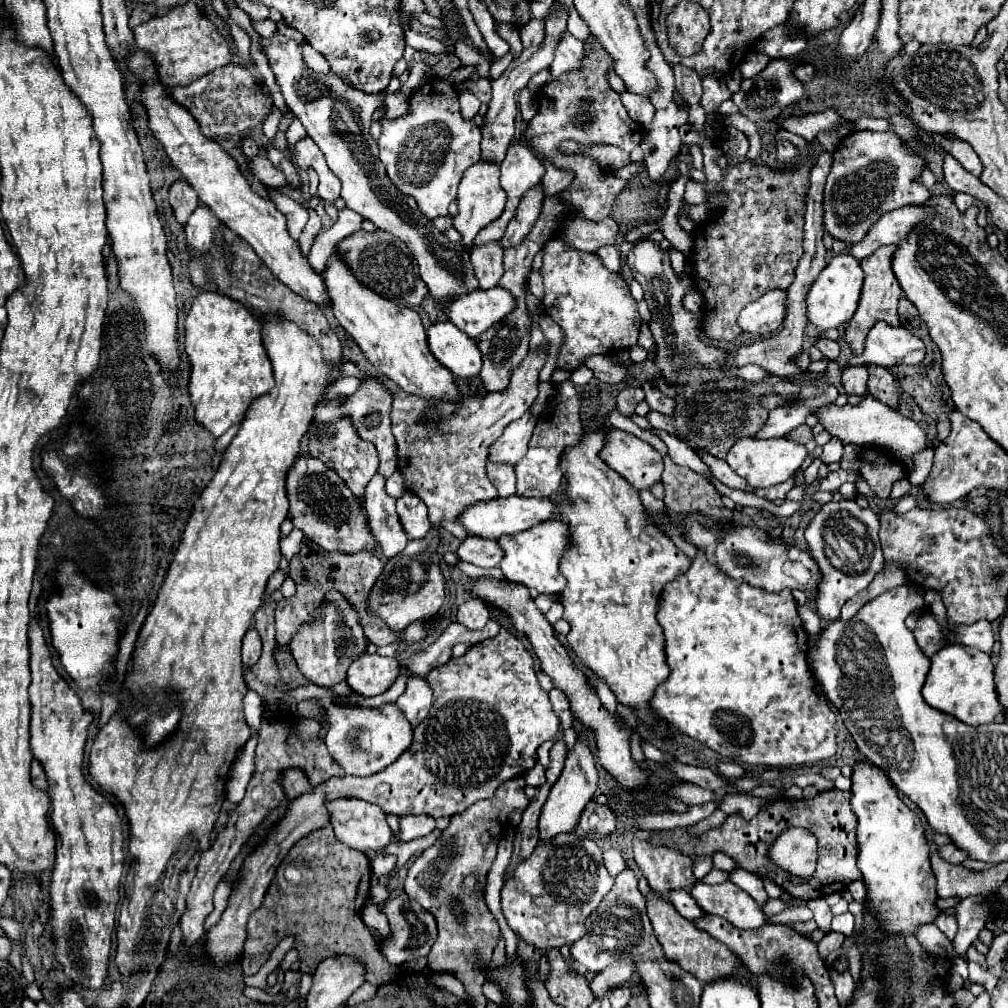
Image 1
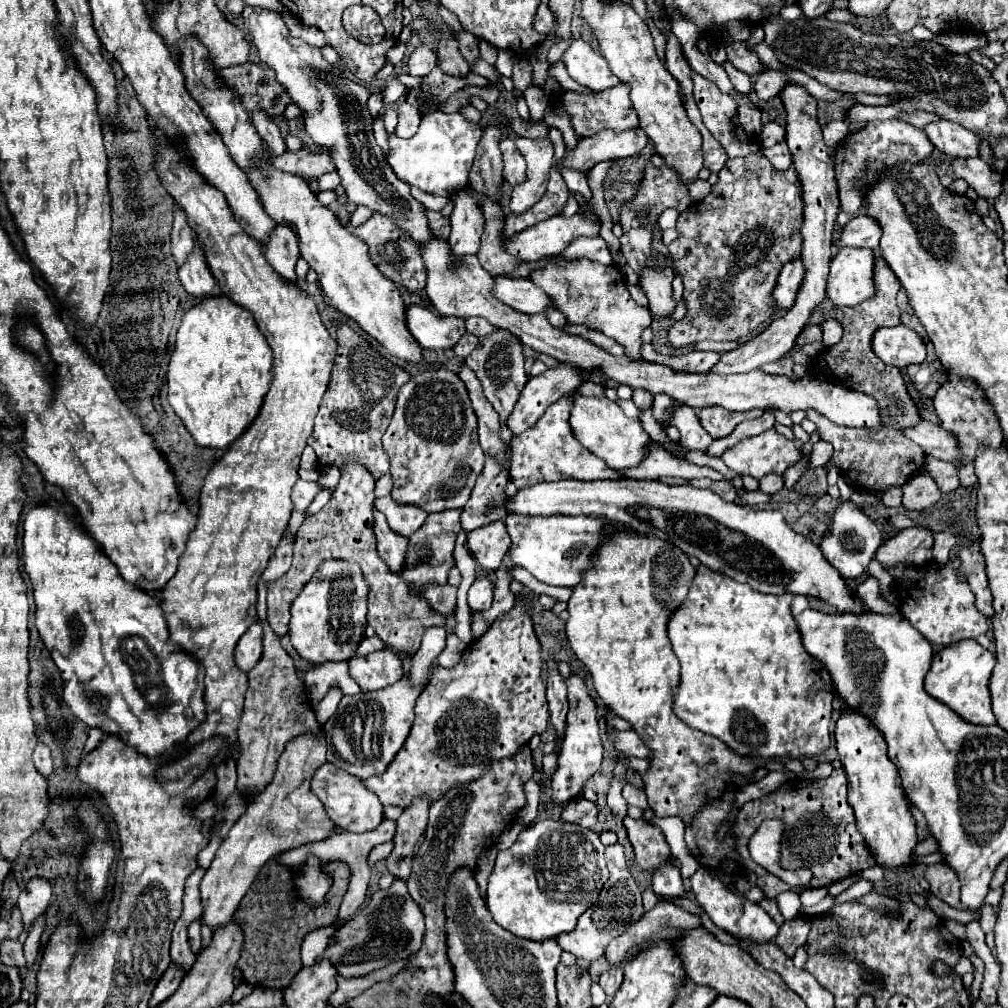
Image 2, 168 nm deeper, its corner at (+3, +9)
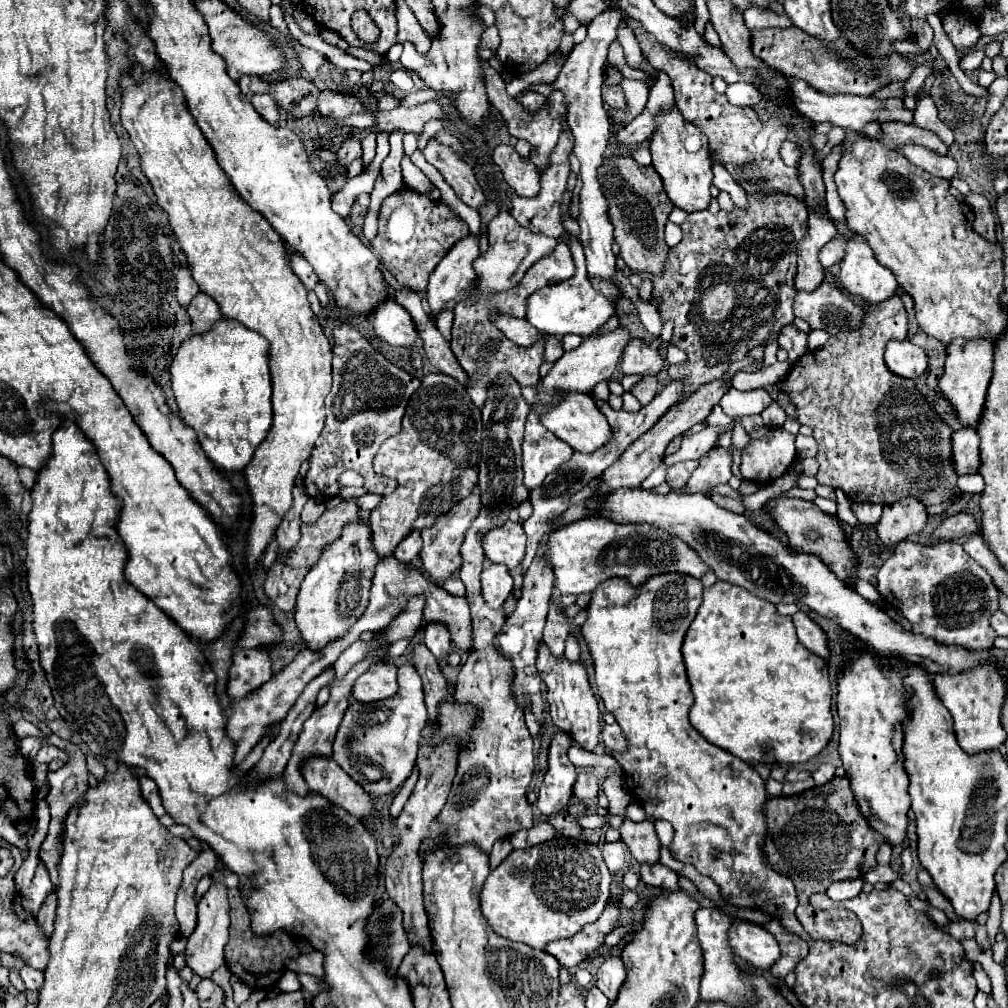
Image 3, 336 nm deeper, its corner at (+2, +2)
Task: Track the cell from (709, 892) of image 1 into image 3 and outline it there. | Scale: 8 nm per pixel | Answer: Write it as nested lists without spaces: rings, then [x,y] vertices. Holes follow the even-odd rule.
[[[734,920],[728,938],[734,954],[750,962],[754,968],[768,970],[780,958],[780,946],[776,938],[760,924],[748,920]]]

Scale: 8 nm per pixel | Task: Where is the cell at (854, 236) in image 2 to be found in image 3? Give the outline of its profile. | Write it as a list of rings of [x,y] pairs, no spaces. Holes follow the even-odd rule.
[[[832,238],[820,252],[820,264],[824,268],[830,268],[832,264],[838,264],[844,258],[848,238]]]

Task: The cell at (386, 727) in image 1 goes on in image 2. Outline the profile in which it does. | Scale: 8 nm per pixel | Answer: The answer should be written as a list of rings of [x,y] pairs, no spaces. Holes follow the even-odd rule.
[[[401,677],[401,681],[397,681],[395,685],[389,685],[385,689],[379,691],[367,691],[367,693],[357,693],[357,695],[345,695],[337,707],[337,713],[323,725],[323,731],[327,735],[327,743],[329,743],[329,751],[327,751],[327,759],[337,765],[339,769],[345,769],[347,773],[359,777],[359,779],[369,779],[373,775],[381,775],[385,773],[385,769],[389,767],[389,763],[395,759],[395,755],[399,753],[399,749],[403,747],[411,723],[413,723],[413,707],[417,697],[421,695],[423,689],[415,687],[409,677]],[[331,729],[343,729],[349,739],[351,739],[351,747],[355,751],[355,759],[347,761],[343,759],[335,745],[331,743]]]

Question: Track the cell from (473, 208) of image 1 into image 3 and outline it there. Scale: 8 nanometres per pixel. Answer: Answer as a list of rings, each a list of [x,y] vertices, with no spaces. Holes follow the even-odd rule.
[[[468,234],[436,266],[436,272],[432,272],[428,282],[428,302],[432,308],[432,316],[444,310],[446,304],[454,300],[458,292],[476,278],[476,270],[472,270],[472,262],[476,260],[476,256],[480,256],[478,236]]]

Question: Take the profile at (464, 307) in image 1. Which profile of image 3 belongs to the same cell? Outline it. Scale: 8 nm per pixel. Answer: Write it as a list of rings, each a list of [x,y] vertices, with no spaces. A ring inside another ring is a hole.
[[[564,232],[564,236],[568,238],[566,244],[570,246],[570,252],[574,256],[576,274],[560,284],[554,284],[552,288],[540,288],[540,292],[534,292],[532,296],[528,296],[526,320],[546,334],[564,336],[570,332],[570,334],[578,334],[584,338],[584,336],[590,336],[596,328],[600,328],[616,310],[614,310],[614,304],[610,300],[606,300],[600,292],[596,292],[590,286],[588,274],[586,274],[584,252],[582,252],[582,244],[578,242],[578,238],[572,232]]]

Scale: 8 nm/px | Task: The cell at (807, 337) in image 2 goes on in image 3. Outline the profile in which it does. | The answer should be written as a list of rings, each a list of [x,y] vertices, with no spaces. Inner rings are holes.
[[[792,324],[782,328],[778,344],[780,344],[780,348],[786,348],[792,362],[796,362],[802,354],[808,352],[808,336],[804,332],[800,332],[798,328],[794,328]]]

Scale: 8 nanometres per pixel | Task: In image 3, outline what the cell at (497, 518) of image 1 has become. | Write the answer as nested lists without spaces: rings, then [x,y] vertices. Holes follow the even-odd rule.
[[[618,488],[604,496],[588,498],[586,508],[590,510],[590,516],[612,518],[616,524],[654,524],[656,528],[692,546],[692,550],[710,566],[718,580],[742,586],[772,604],[806,604],[810,610],[830,618],[842,630],[860,638],[876,652],[922,664],[930,674],[962,672],[990,658],[988,652],[968,652],[960,646],[942,646],[930,638],[904,630],[882,608],[870,604],[852,586],[842,582],[818,556],[792,552],[770,532],[752,524],[744,514],[734,514],[714,504],[710,496],[688,492],[658,494],[644,488]]]

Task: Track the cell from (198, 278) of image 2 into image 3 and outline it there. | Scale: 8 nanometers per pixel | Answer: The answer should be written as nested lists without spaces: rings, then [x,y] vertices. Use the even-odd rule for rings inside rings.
[[[198,292],[196,294],[196,300],[192,300],[192,304],[188,306],[188,314],[192,318],[192,332],[198,334],[198,332],[206,332],[210,330],[210,326],[222,316],[216,300],[212,300],[208,294],[204,292]]]

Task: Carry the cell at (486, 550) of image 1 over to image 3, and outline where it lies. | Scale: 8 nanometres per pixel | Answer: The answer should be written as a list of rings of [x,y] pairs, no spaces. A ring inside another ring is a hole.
[[[508,520],[504,526],[494,528],[492,532],[488,532],[488,536],[484,536],[482,548],[484,556],[492,564],[504,564],[508,568],[516,568],[524,558],[526,550],[526,534],[522,530],[522,524]]]

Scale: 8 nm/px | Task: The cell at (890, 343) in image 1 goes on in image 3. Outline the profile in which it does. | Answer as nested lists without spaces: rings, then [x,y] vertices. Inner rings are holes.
[[[890,340],[886,346],[884,358],[886,358],[886,366],[896,376],[902,376],[902,378],[916,378],[924,374],[928,368],[926,352],[908,340],[902,340],[902,342]]]

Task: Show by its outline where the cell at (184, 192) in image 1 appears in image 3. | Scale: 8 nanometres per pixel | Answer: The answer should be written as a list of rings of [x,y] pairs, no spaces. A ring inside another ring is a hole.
[[[184,262],[180,264],[180,270],[176,272],[176,298],[182,306],[188,306],[190,300],[198,294],[198,284],[192,280],[192,270],[190,266]]]

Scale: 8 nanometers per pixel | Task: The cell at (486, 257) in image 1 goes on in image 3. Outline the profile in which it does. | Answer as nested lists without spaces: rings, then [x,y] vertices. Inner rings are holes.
[[[430,140],[424,148],[424,156],[432,166],[438,168],[438,172],[454,188],[454,192],[464,204],[468,204],[474,210],[480,210],[482,206],[486,206],[488,198],[484,188],[476,180],[474,170],[456,152],[438,144],[436,140]]]

